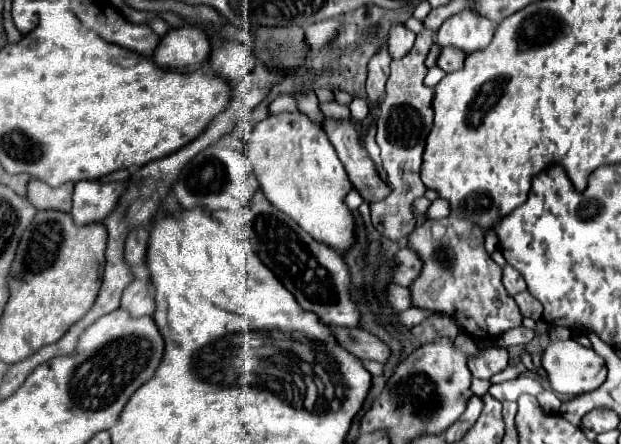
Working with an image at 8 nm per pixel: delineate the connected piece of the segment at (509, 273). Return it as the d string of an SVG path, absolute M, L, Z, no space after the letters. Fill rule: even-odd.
M507 264L507 266L503 268L503 284L505 284L505 288L507 288L507 292L509 292L511 296L515 296L515 294L519 294L519 292L523 292L523 290L527 288L523 276L521 276L511 264Z

